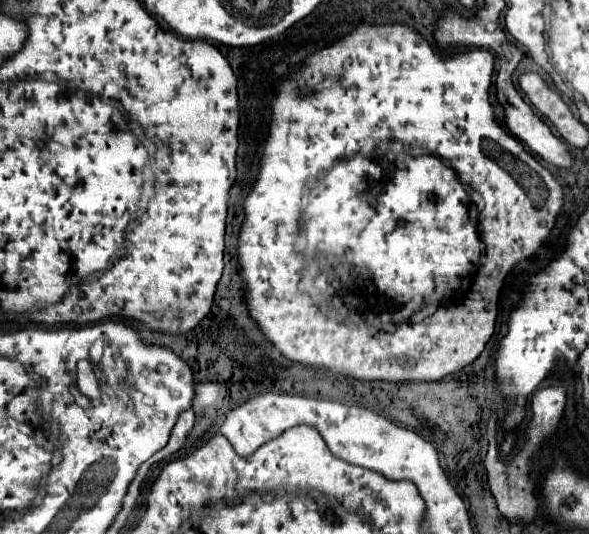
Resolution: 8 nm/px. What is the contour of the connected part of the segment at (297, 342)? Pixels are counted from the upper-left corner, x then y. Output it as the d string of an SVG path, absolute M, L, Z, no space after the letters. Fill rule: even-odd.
M396 24L394 26L358 26L352 34L344 36L342 40L334 42L332 46L312 54L304 62L302 68L292 72L290 78L280 84L278 94L272 100L270 134L264 142L262 166L258 172L258 180L256 180L250 196L244 202L246 220L244 220L242 232L240 232L238 258L240 258L242 280L246 282L246 300L248 300L250 316L264 330L266 338L288 360L300 362L300 364L310 366L310 368L326 368L330 372L352 376L358 380L386 380L386 382L404 382L404 380L422 382L422 380L426 380L426 382L438 382L444 376L458 372L464 366L472 364L472 360L476 360L476 356L484 350L486 342L490 340L490 336L494 332L499 298L507 276L514 270L516 264L530 258L532 254L540 252L542 242L548 238L550 230L554 228L556 216L562 208L562 186L554 180L554 176L542 164L538 164L532 158L532 154L528 154L520 146L520 142L514 136L510 136L502 128L502 124L496 122L494 112L490 108L490 100L488 100L492 72L494 72L494 58L488 50L474 48L470 52L448 56L448 54L440 54L438 50L434 50L418 32L414 32L412 28L408 28L404 24L398 24L398 26ZM392 140L401 142L407 152L412 148L424 148L430 154L420 154L416 158L410 154L404 154L404 156L398 156L398 162L390 162L388 166L380 164L372 156L370 158L352 156L352 154L358 154L360 150L374 150L378 146L382 149L387 142ZM436 156L448 160L450 168L458 174L458 178L484 198L484 208L478 216L478 222L480 222L478 234L480 234L480 240L485 246L485 252L482 256L480 256L480 244L476 244L476 220L472 220L474 204L468 204L470 198L468 198L468 192L464 192L464 184L460 184L460 180L456 180L456 176L452 176L452 172L448 172L448 168L444 168L444 164ZM478 258L480 258L480 268L474 274L470 288L462 291L458 300L450 304L442 304L432 316L426 316L418 324L408 324L408 322L398 324L394 332L376 332L376 334L368 336L367 328L349 325L349 319L342 316L344 308L342 308L340 296L328 296L328 300L316 302L318 296L324 294L324 290L334 286L338 292L344 294L346 304L348 304L348 300L352 300L352 304L356 304L356 310L360 312L360 318L368 324L368 328L392 328L392 324L396 324L396 320L408 320L408 316L412 316L412 312L420 310L424 304L436 304L436 300L440 300L440 296L448 296L448 292L456 292L456 288L460 288L460 280L464 280L464 276L470 276L472 268L476 268Z

